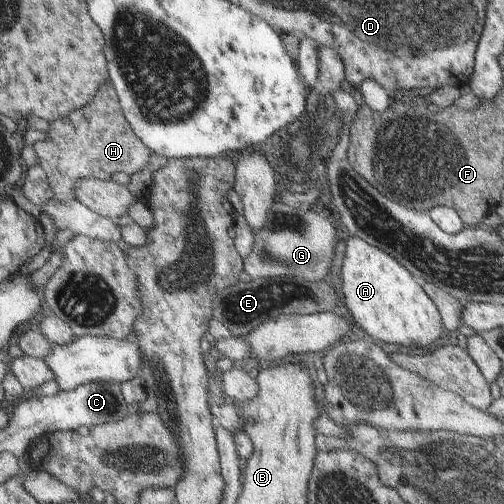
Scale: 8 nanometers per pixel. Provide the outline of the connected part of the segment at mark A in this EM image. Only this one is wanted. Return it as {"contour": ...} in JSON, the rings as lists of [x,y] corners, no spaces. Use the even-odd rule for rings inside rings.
{"contour":[[[352,237],[346,242],[346,251],[341,266],[341,286],[345,306],[344,315],[349,318],[351,324],[359,326],[367,334],[367,338],[374,342],[379,340],[383,344],[402,346],[403,349],[425,348],[442,336],[443,328],[439,322],[439,310],[429,295],[415,282],[413,274],[391,255],[373,244],[366,243],[363,239]]]}

